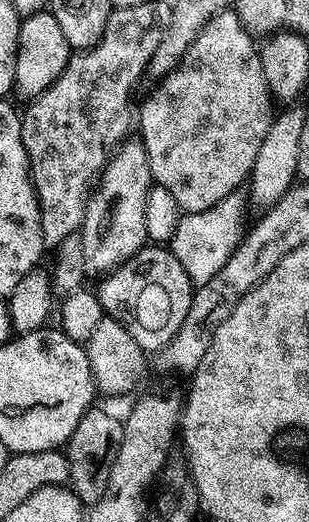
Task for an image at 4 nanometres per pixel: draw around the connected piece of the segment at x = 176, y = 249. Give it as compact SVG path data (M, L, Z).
M240 191L232 192L223 202L208 208L206 212L186 212L182 215L179 226L175 230L171 241L171 250L175 258L179 258L179 266L187 270L190 280L194 285L205 284L231 258L231 254L241 242L243 233L246 231L245 224L245 200Z

